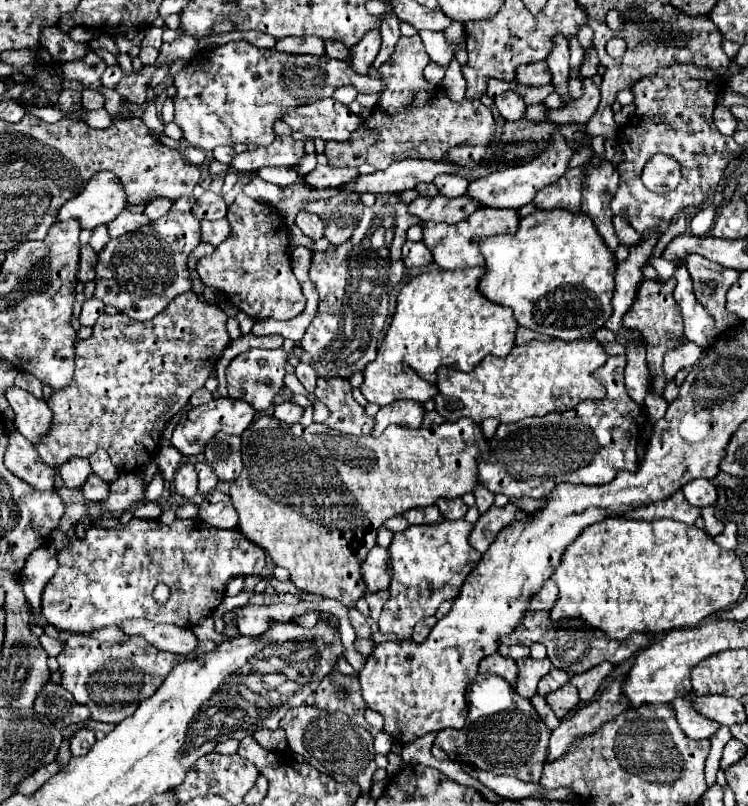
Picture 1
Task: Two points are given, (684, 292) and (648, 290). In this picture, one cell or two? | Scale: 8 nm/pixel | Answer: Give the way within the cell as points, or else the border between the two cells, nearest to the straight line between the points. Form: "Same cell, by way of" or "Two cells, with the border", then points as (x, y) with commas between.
Two cells, with the border (673, 276), (677, 282), (673, 295), (681, 308), (685, 341)

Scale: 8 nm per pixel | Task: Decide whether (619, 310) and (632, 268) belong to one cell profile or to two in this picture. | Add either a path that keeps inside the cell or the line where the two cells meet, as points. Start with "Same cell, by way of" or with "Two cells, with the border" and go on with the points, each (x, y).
Same cell, by way of (621, 293), (632, 280)

